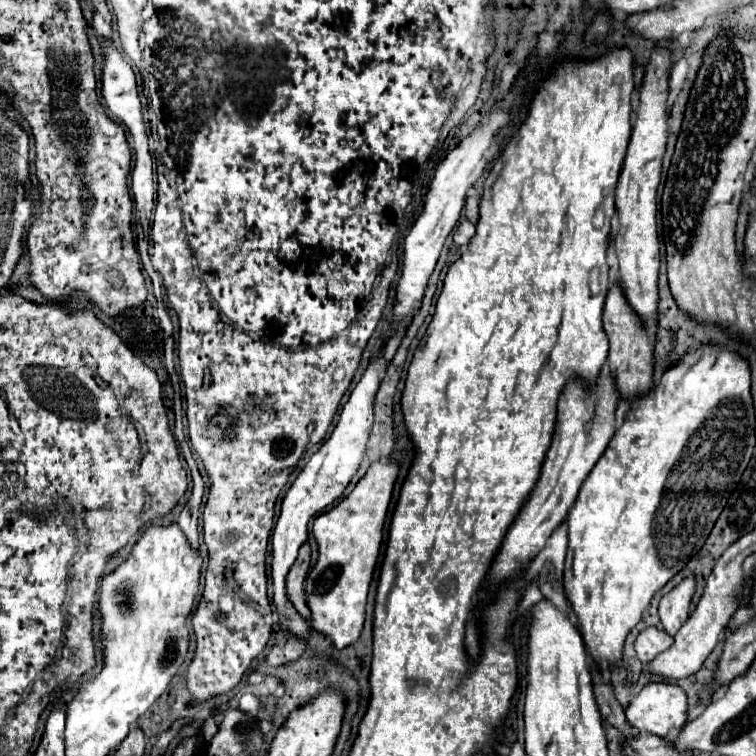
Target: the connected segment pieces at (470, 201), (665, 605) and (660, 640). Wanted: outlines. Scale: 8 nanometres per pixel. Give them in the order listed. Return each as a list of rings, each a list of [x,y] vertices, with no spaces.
[[[474,196],[466,198],[466,204],[464,204],[464,216],[466,216],[472,224],[478,222],[478,200],[476,200]]]
[[[686,578],[660,600],[660,622],[670,636],[676,636],[678,628],[688,620],[692,594],[694,578]]]
[[[654,626],[642,630],[634,642],[636,656],[642,664],[648,664],[670,646],[672,646],[672,638],[662,628],[654,628]]]

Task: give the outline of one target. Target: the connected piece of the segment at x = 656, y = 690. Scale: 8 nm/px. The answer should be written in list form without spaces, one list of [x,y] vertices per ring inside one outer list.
[[[650,682],[632,698],[626,720],[636,730],[666,738],[670,730],[680,730],[688,720],[686,694],[672,682]]]

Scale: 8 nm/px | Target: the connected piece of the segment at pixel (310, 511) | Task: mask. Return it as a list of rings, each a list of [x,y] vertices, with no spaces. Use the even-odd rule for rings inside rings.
[[[380,350],[380,354],[376,354],[370,360],[370,366],[368,366],[366,374],[362,376],[362,380],[354,388],[350,400],[346,402],[332,436],[310,458],[310,462],[298,474],[296,482],[292,484],[292,488],[286,492],[286,496],[282,500],[280,518],[278,518],[274,534],[272,534],[272,578],[274,578],[274,582],[272,582],[272,590],[274,590],[272,602],[276,606],[282,632],[286,632],[288,636],[310,640],[308,622],[298,616],[298,612],[294,610],[294,606],[290,606],[290,602],[286,598],[286,584],[284,584],[286,574],[288,574],[290,566],[294,564],[300,546],[308,540],[308,522],[310,522],[310,518],[324,512],[334,500],[338,500],[342,496],[342,492],[346,490],[346,486],[350,484],[352,476],[356,474],[356,470],[362,462],[366,440],[368,440],[368,434],[370,434],[370,428],[372,428],[372,404],[374,404],[376,390],[380,386],[384,366],[386,366],[386,358],[384,358],[384,352]]]

